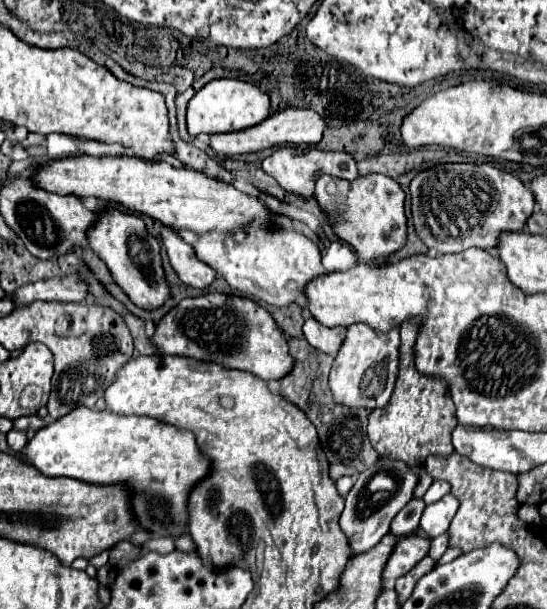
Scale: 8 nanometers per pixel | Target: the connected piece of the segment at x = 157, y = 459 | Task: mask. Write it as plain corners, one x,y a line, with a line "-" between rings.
77,407
69,415
49,423
39,429
35,437
27,443
27,453
43,475
47,477
73,477
85,483
95,485
127,485
139,499
131,499
131,513
137,519
137,525
149,531
155,537
173,537
187,533
189,511
187,501
191,489
211,473
211,459
195,443
195,435
187,429
173,427
169,423
157,421
153,417
123,417
111,411
95,411
87,407

